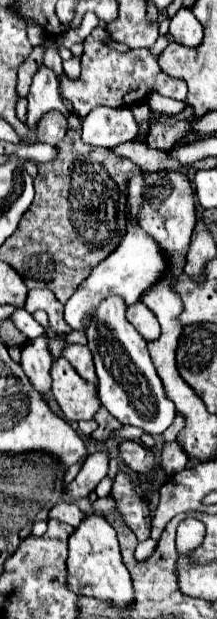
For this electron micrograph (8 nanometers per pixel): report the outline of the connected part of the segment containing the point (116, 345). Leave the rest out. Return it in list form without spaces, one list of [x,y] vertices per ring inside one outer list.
[[[118,295],[106,297],[98,305],[96,313],[90,317],[86,333],[88,333],[88,349],[92,351],[94,365],[96,365],[96,375],[98,375],[98,395],[100,395],[100,401],[106,407],[106,411],[110,415],[114,415],[122,425],[140,427],[150,435],[164,433],[172,425],[172,421],[176,417],[176,407],[174,407],[174,403],[170,399],[166,399],[166,391],[162,387],[162,381],[158,379],[158,373],[154,371],[154,363],[152,363],[152,359],[148,355],[146,341],[142,339],[142,335],[126,319],[126,303],[124,303],[124,299],[118,297]]]

